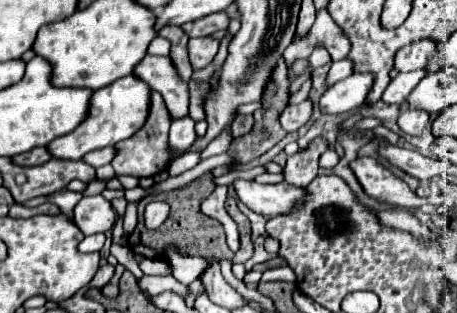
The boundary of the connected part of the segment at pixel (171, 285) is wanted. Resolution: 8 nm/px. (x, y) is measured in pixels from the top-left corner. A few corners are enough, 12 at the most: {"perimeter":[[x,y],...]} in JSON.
{"perimeter":[[142,275],[138,287],[150,295],[176,291],[186,297],[186,285],[172,275]]}

